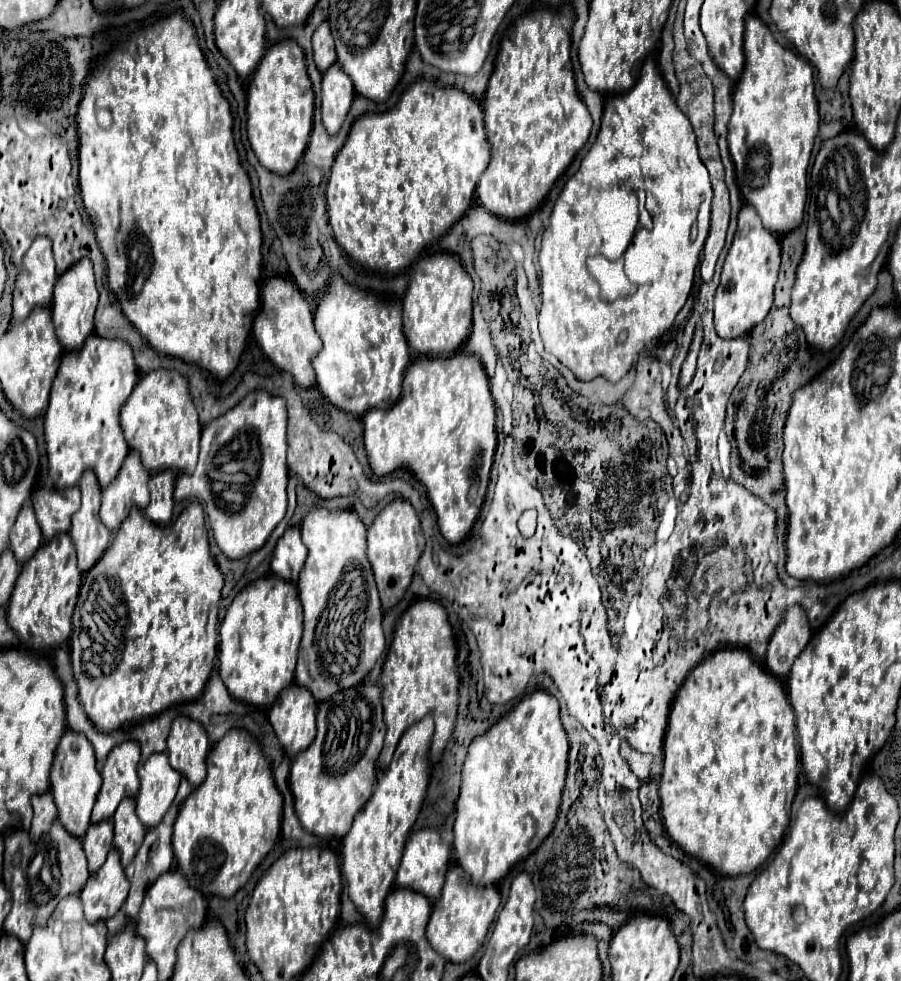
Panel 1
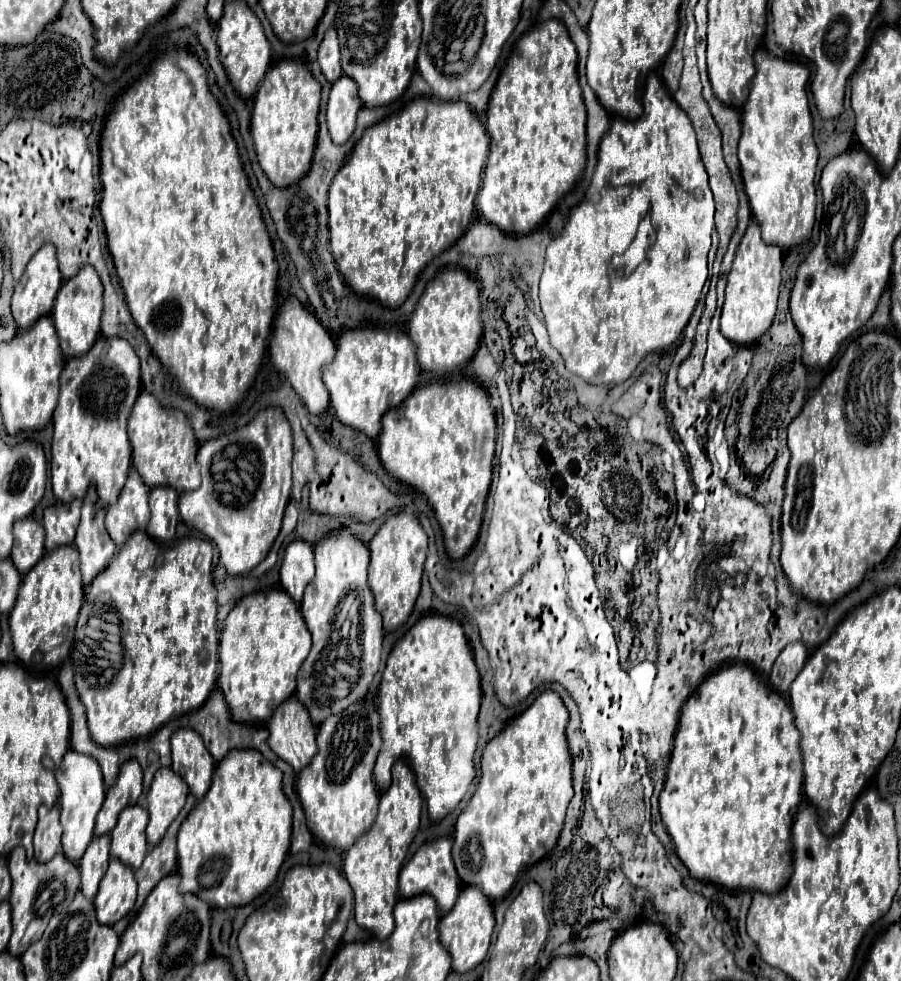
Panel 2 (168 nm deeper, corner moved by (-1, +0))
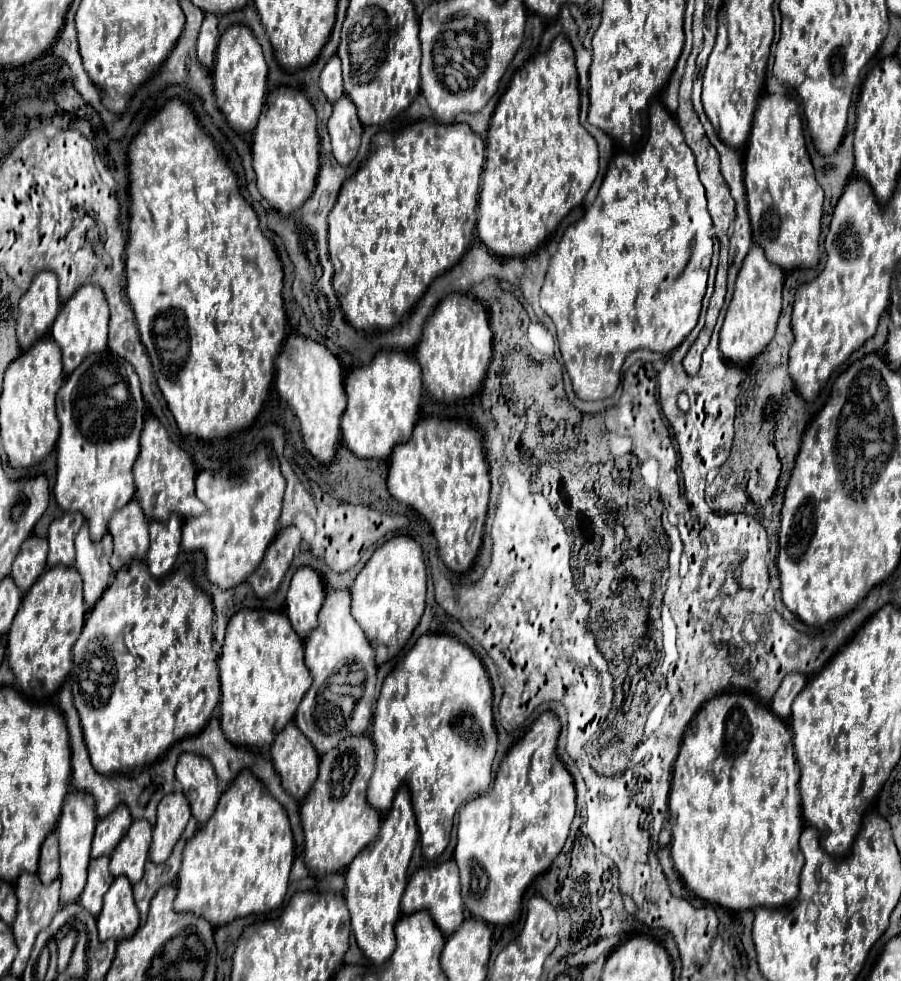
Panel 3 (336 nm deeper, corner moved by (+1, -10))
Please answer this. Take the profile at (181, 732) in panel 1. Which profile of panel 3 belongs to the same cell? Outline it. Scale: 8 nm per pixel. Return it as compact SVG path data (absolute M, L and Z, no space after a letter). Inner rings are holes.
M182 753L176 765L176 781L190 803L192 815L204 825L212 817L220 797L214 767L202 755Z

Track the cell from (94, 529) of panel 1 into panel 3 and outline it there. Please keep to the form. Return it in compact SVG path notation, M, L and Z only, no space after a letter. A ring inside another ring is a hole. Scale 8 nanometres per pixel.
M84 521L76 535L76 563L74 567L84 581L84 603L88 609L94 607L106 585L110 583L110 557L112 557L112 535L106 533L100 543L88 537L88 523Z

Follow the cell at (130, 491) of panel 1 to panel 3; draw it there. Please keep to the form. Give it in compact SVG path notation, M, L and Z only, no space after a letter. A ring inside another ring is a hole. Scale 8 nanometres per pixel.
M136 497L112 515L108 531L114 537L114 555L110 561L114 571L134 559L144 561L148 551L148 519Z

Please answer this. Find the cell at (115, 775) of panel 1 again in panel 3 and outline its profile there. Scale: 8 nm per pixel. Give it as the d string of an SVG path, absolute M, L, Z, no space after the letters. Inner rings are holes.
M118 805L110 815L98 819L92 841L92 857L110 855L110 851L114 851L114 843L118 843L122 835L126 835L126 827L130 827L130 823L132 815L126 805Z

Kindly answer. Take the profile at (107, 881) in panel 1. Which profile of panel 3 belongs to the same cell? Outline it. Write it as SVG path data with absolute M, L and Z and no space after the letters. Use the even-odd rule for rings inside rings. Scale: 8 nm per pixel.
M116 877L104 895L104 905L98 915L100 939L128 939L136 933L140 923L138 909L132 897L132 885L128 879Z

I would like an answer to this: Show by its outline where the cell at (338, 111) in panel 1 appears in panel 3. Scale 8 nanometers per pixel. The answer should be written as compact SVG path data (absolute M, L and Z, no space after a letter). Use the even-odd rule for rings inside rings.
M342 95L334 103L334 111L328 119L328 133L332 141L332 155L340 165L348 165L358 151L362 123L356 115L356 107L348 95Z

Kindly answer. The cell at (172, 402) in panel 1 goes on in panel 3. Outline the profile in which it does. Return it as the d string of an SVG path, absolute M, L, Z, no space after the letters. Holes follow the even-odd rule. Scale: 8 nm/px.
M152 415L146 419L140 435L140 455L134 463L134 483L136 483L136 497L144 509L144 513L150 519L166 519L170 513L178 513L180 517L194 517L202 513L202 503L198 503L196 493L194 493L194 477L196 477L196 467L194 461L188 453L184 453L176 443L170 441L164 425Z

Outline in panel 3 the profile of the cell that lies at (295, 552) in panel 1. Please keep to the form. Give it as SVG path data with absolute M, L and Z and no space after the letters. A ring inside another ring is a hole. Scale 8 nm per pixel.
M300 567L292 575L286 593L286 615L300 637L306 637L316 623L324 599L322 577L312 567Z

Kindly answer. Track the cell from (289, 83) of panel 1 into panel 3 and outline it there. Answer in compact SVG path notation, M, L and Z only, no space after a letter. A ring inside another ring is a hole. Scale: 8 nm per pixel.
M280 85L276 91L268 93L262 115L252 133L252 157L254 157L256 179L258 179L256 181L258 191L278 213L288 215L290 211L296 211L312 195L316 173L320 167L320 139L316 133L316 111L300 89Z

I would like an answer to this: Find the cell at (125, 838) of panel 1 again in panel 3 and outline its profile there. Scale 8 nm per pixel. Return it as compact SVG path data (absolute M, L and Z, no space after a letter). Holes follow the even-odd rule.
M144 819L132 821L132 827L128 829L128 833L122 837L114 853L110 855L110 873L114 877L126 875L132 885L138 879L142 879L150 839L152 839L150 823Z

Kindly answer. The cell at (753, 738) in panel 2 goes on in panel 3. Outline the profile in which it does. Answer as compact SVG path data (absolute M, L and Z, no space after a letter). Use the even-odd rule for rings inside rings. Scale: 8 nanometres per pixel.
M722 693L704 703L704 707L692 717L682 745L680 745L680 755L674 765L674 777L672 777L672 791L668 799L668 811L670 811L670 829L672 829L672 861L674 869L680 875L680 879L686 883L686 887L712 903L718 903L722 907L734 909L734 911L746 911L746 909L756 909L756 907L780 907L782 903L792 903L794 897L798 895L798 879L800 871L804 865L802 851L798 847L798 839L802 833L802 811L800 811L800 791L798 791L798 779L800 779L800 769L794 759L794 749L792 749L792 733L784 719L778 719L768 707L760 705L754 701L748 693Z

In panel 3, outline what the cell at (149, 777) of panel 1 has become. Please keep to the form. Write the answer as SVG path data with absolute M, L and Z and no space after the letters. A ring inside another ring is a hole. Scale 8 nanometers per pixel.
M174 791L162 797L158 805L158 819L154 825L152 845L148 849L148 859L154 863L162 863L170 857L174 843L184 831L190 819L190 805L182 791Z

